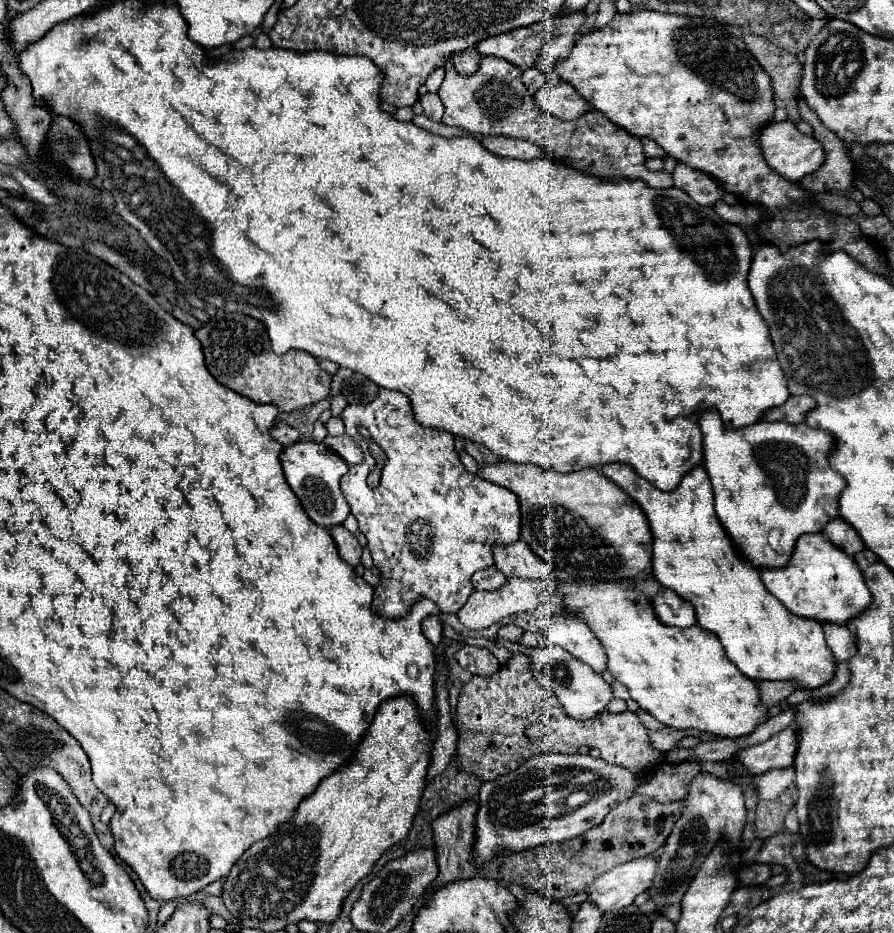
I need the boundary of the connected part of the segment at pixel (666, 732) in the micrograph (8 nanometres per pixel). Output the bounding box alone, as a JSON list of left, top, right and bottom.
[650,727,686,751]

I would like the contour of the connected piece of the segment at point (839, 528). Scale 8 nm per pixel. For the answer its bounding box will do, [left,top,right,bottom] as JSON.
[824,517,864,555]

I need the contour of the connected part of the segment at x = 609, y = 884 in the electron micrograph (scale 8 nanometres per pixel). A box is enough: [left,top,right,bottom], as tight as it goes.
[586,855,658,913]

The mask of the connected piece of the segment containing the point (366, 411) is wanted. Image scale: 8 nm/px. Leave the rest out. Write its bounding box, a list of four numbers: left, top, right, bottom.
[340,389,520,619]

